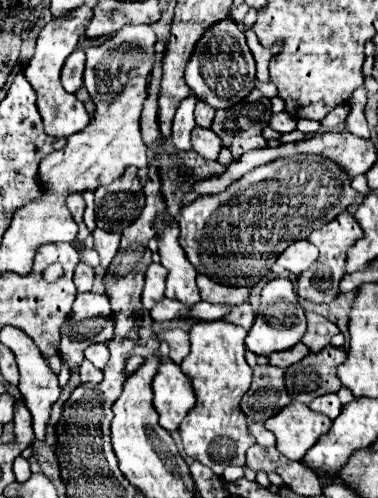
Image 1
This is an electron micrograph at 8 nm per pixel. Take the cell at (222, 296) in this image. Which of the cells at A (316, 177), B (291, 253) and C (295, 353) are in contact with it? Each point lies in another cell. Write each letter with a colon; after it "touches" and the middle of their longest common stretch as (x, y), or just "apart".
A: touches (212, 279)
B: apart
C: apart

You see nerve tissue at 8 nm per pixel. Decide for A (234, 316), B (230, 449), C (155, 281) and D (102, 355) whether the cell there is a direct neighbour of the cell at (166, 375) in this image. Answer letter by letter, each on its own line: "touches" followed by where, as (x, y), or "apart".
A: apart
B: touches (193, 393)
C: apart
D: apart

